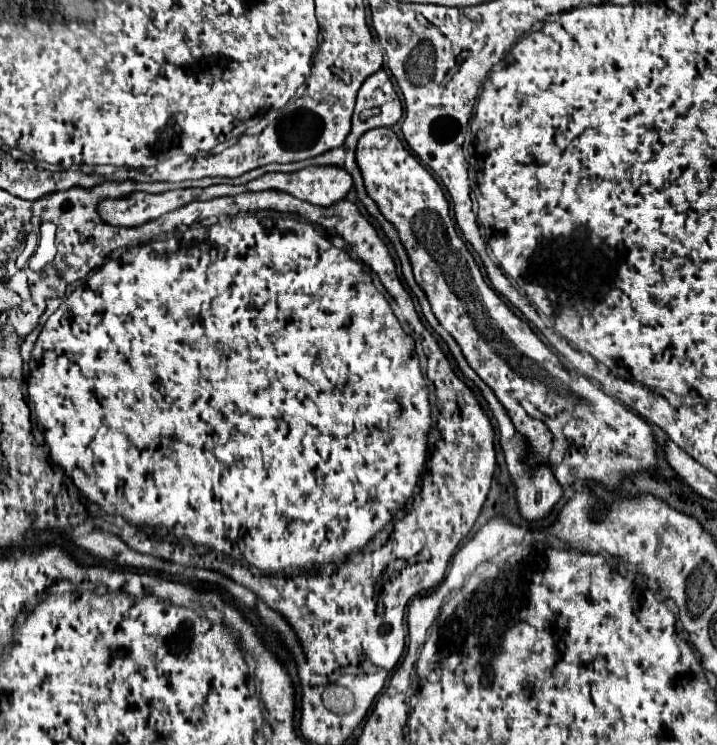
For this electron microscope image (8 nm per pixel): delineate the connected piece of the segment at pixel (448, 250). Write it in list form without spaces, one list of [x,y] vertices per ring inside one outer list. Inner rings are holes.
[[[372,129],[364,133],[356,149],[358,167],[362,169],[364,185],[368,195],[378,203],[380,211],[386,213],[386,219],[394,223],[400,233],[400,239],[410,255],[416,283],[426,291],[432,311],[440,325],[456,339],[470,367],[494,389],[498,401],[510,413],[516,429],[524,433],[532,447],[530,463],[548,463],[554,467],[554,475],[560,485],[572,485],[574,481],[596,479],[610,489],[614,489],[626,473],[636,473],[656,465],[656,445],[650,425],[622,403],[614,401],[602,391],[600,385],[592,383],[588,377],[570,373],[560,359],[540,341],[532,327],[514,315],[508,303],[484,281],[478,263],[468,251],[466,243],[456,231],[456,225],[450,217],[450,205],[444,197],[442,187],[436,183],[432,173],[422,167],[422,163],[402,145],[392,129]],[[560,435],[568,441],[566,451],[556,451],[556,437]]]

